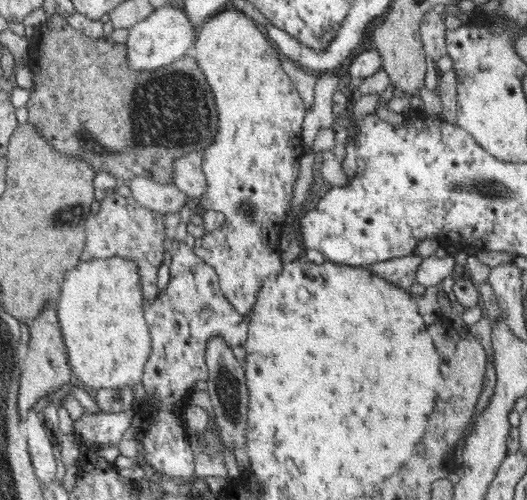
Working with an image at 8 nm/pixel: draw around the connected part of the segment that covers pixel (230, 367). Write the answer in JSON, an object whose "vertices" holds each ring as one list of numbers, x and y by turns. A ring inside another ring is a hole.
{"vertices":[[218,335,212,337,205,344,205,361,209,370,207,380,207,392,210,396,211,404,217,416,217,424,221,431,221,440,234,452,234,446,245,448,246,446,246,421,247,421,247,386,245,377,245,367,230,346,226,345,224,338]]}

